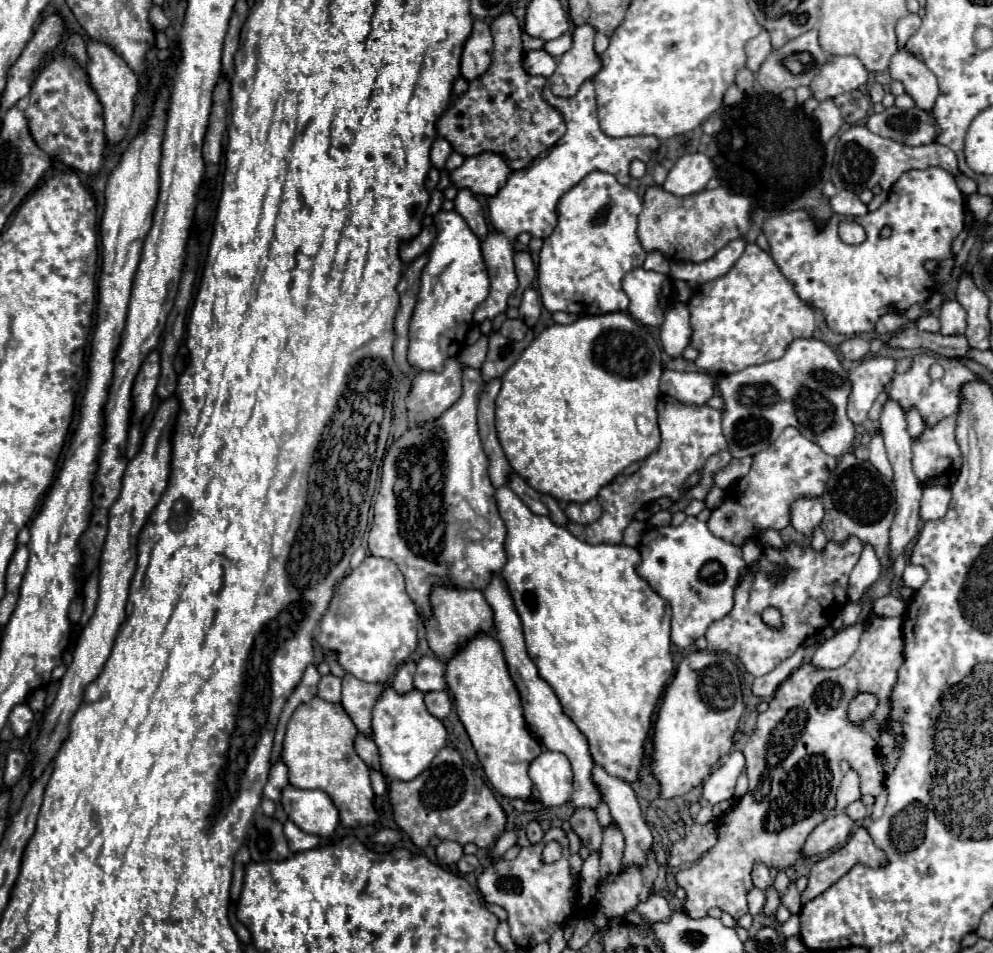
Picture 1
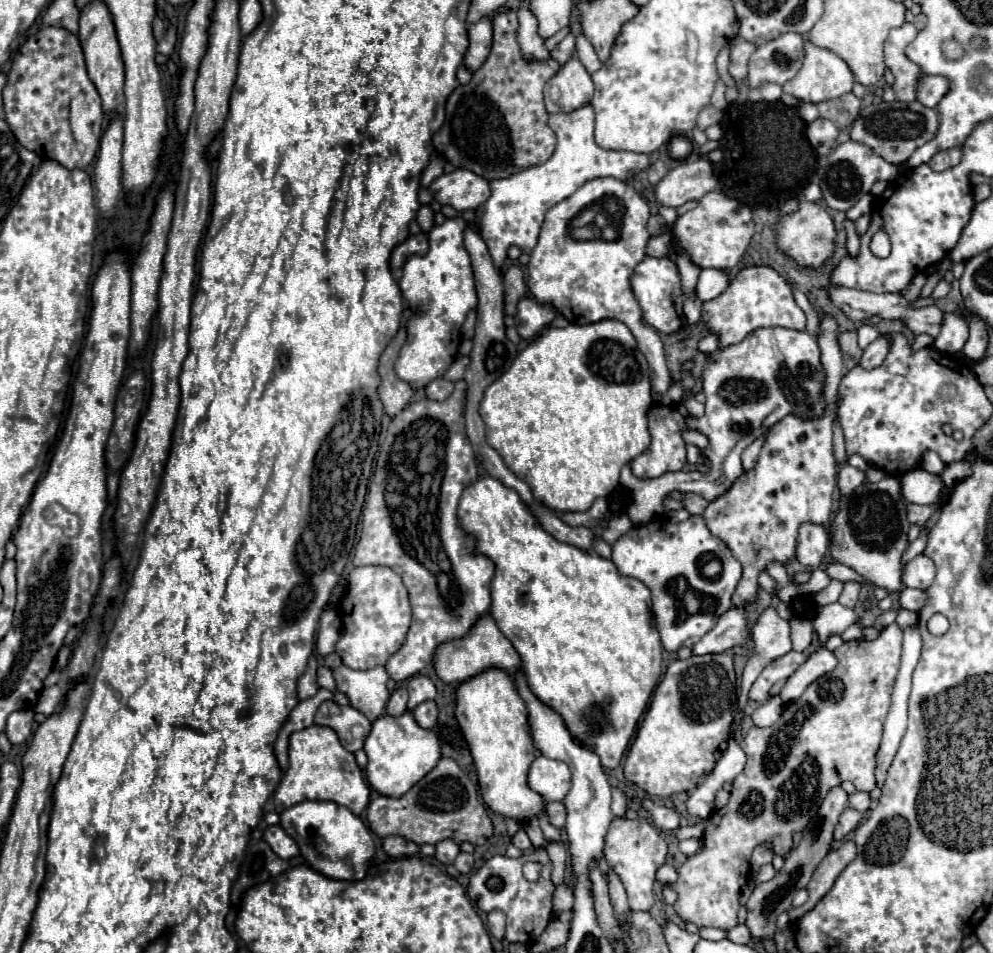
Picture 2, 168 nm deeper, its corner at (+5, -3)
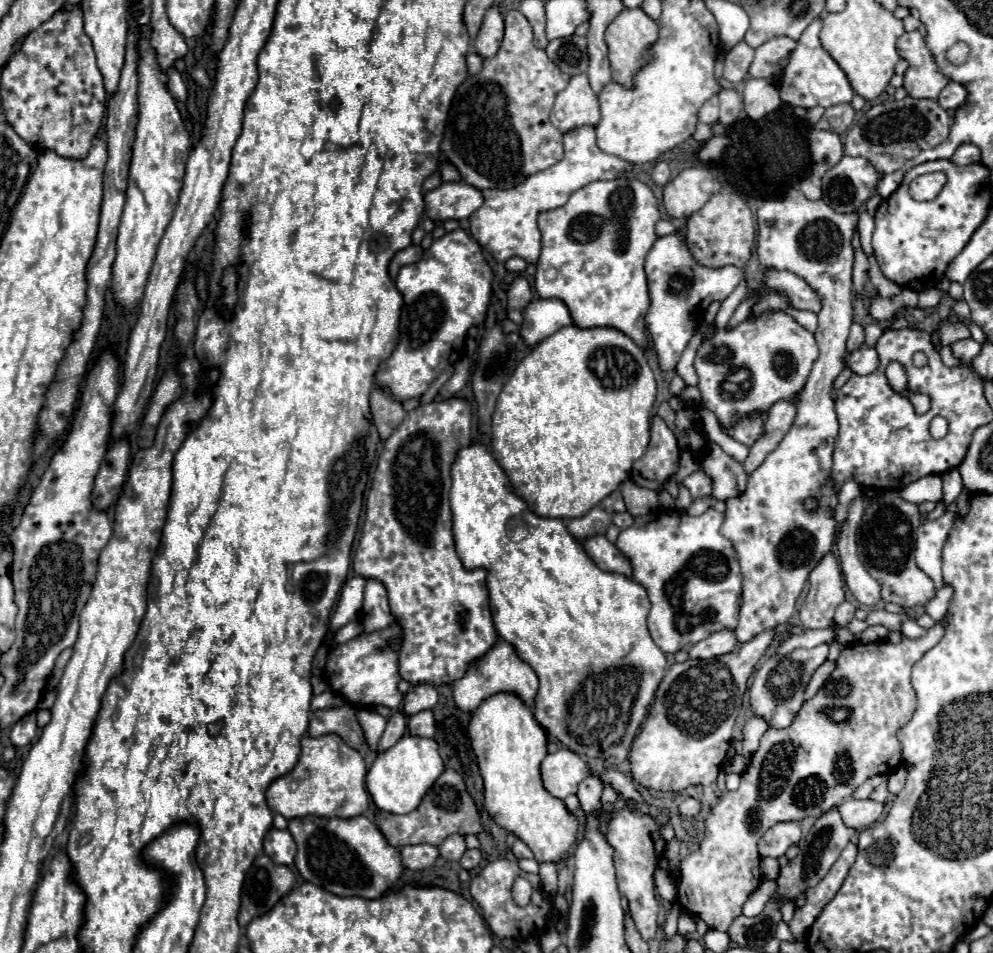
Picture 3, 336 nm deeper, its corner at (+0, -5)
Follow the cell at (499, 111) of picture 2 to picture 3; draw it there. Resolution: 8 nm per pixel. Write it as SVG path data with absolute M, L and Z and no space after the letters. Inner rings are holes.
M508 11L504 19L506 31L498 53L484 61L482 71L478 75L468 77L458 87L440 145L440 151L460 171L462 179L476 189L516 187L520 183L516 179L524 179L538 171L544 171L562 159L562 133L550 123L548 115L554 105L556 93L568 85L570 77L556 69L556 65L552 65L546 51L534 47L532 27L520 11Z

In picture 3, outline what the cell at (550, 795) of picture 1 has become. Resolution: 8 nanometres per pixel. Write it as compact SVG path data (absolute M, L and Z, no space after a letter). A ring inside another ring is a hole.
M562 747L544 757L540 773L544 789L558 799L566 799L576 793L576 787L586 777L588 767L576 753Z

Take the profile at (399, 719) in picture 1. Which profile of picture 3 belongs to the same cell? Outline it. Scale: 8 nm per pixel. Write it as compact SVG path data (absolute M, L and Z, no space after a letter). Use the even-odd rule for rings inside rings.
M404 735L400 741L396 741L392 749L386 749L384 753L376 755L366 777L366 789L378 809L390 813L410 813L418 807L424 793L440 777L442 771L444 763L434 739Z

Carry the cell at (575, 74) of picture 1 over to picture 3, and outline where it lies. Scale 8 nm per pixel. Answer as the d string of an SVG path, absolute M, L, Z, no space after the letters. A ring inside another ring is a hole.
M586 75L572 77L566 89L556 95L550 121L562 133L582 125L596 125L600 121L598 97L590 89Z

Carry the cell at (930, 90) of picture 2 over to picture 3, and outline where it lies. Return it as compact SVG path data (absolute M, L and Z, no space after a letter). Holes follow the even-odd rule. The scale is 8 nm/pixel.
M950 81L938 97L942 109L958 109L964 101L966 101L966 89L956 81Z

